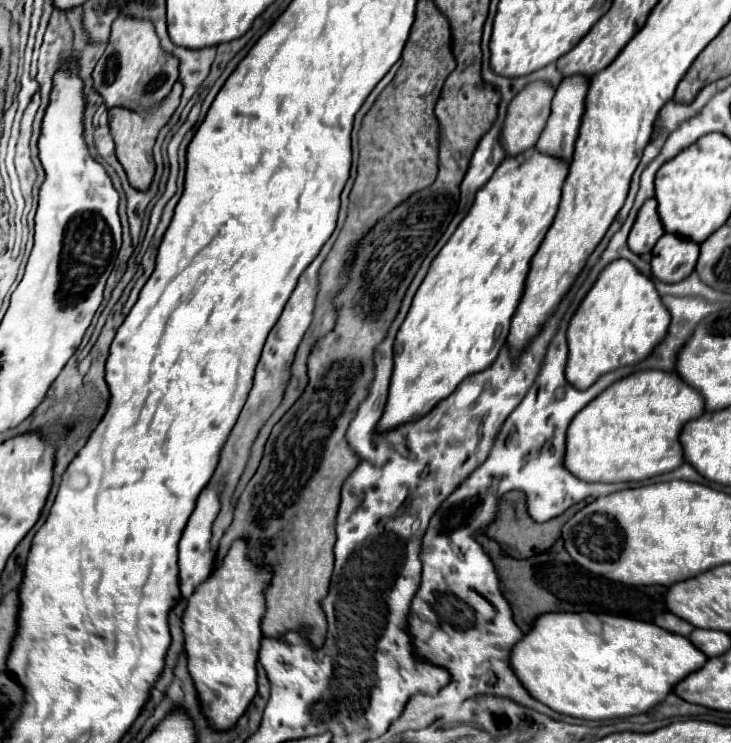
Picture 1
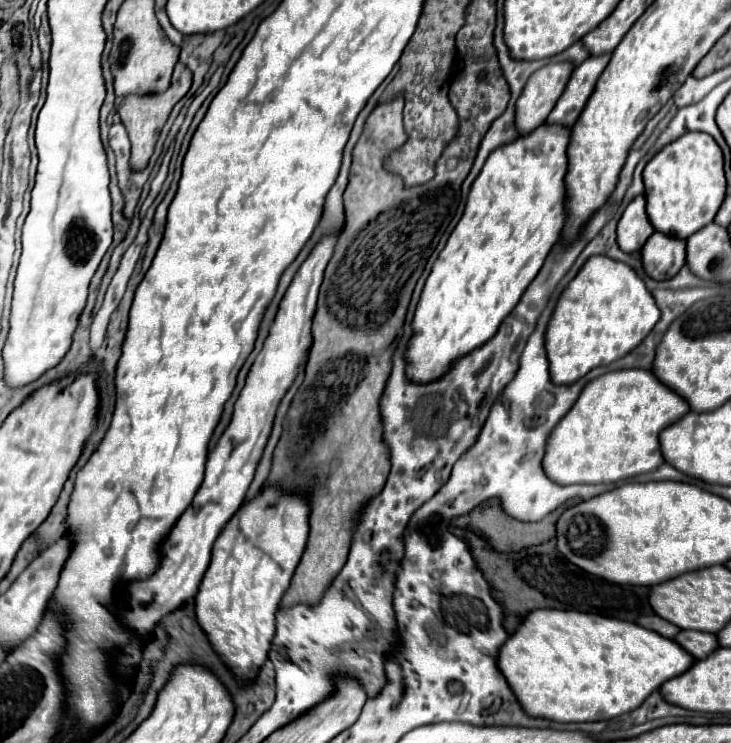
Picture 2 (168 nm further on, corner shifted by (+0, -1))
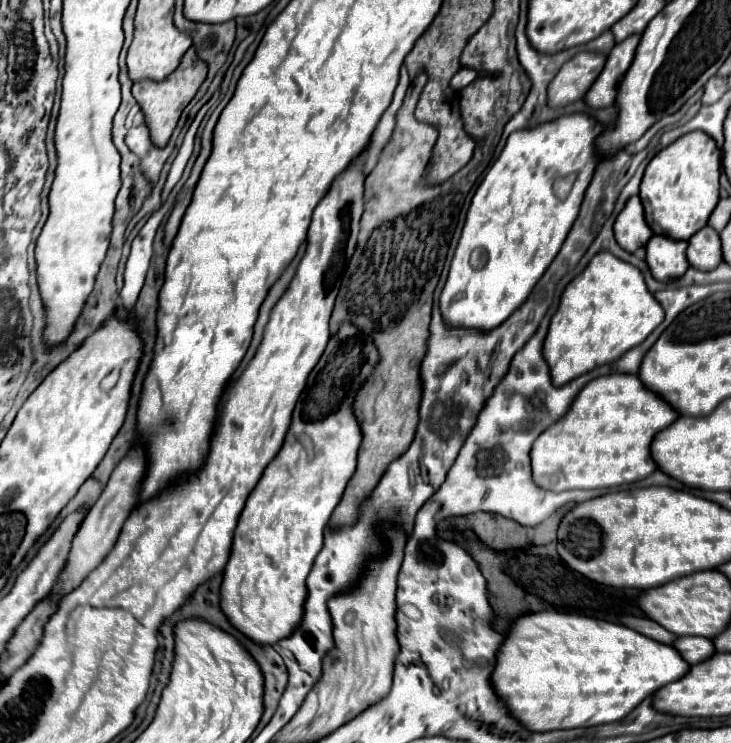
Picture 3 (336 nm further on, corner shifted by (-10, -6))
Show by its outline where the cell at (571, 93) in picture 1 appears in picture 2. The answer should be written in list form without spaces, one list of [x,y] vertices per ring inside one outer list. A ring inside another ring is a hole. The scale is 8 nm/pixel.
[[[610,53],[588,57],[582,65],[578,65],[574,69],[562,97],[558,99],[552,113],[548,115],[546,123],[560,123],[560,125],[566,125],[566,127],[572,127],[576,123],[576,119],[580,117],[586,101],[590,99],[590,95],[596,87],[598,77],[606,69],[610,57],[612,57]]]

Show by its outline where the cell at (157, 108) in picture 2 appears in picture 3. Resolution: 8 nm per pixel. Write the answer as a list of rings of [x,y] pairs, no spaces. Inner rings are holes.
[[[190,48],[182,62],[180,68],[174,70],[166,80],[162,82],[152,82],[152,80],[140,80],[132,86],[132,96],[136,98],[140,112],[144,114],[144,124],[148,124],[148,130],[152,132],[152,142],[156,142],[158,148],[164,148],[178,124],[178,118],[182,114],[182,110],[188,106],[188,102],[194,98],[194,94],[198,92],[200,84],[206,78],[206,64],[196,56],[194,48]]]

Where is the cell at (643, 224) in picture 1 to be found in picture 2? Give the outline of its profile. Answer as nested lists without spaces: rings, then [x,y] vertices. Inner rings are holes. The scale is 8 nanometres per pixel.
[[[642,195],[634,197],[624,209],[618,227],[616,227],[616,243],[624,253],[636,251],[646,243],[646,239],[654,233],[650,221],[646,219],[646,201]]]

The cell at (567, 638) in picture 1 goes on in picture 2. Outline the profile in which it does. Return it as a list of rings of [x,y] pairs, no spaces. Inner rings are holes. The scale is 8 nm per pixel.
[[[536,609],[530,611],[518,625],[518,629],[500,647],[498,669],[514,691],[518,703],[530,717],[542,717],[560,723],[584,723],[604,721],[622,713],[634,711],[642,701],[656,691],[666,679],[682,675],[690,669],[690,655],[678,647],[672,639],[666,639],[654,631],[648,631],[636,623],[604,617],[598,613],[560,611],[560,609]]]

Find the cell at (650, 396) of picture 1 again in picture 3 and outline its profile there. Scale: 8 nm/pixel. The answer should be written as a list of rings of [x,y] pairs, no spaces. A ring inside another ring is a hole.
[[[610,374],[590,380],[576,396],[564,420],[552,424],[538,436],[532,446],[532,474],[534,482],[552,492],[564,492],[574,488],[612,488],[630,484],[650,476],[658,464],[652,458],[650,444],[654,436],[668,428],[680,414],[666,404],[666,400],[644,386],[636,374]]]

